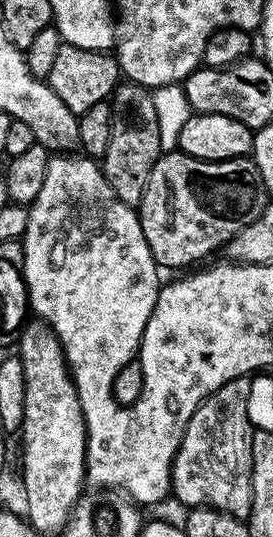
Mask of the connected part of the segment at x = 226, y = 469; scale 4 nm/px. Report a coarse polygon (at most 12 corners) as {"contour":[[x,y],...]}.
{"contour":[[251,382],[193,413],[171,495],[244,521],[253,509]]}

